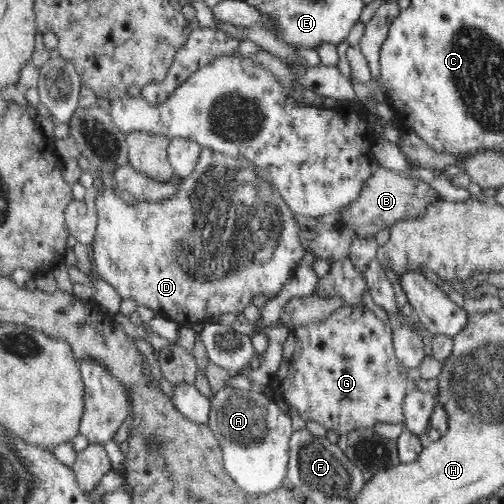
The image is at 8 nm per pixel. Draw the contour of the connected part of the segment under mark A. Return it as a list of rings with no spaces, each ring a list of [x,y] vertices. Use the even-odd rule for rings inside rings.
[[[224,385],[211,399],[207,424],[219,440],[227,475],[243,493],[261,496],[282,488],[287,478],[293,430],[290,417],[271,398],[230,390]]]

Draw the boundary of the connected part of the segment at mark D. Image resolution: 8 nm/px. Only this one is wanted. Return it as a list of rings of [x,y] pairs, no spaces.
[[[201,147],[201,153],[194,170],[183,177],[181,185],[178,186],[178,192],[171,199],[162,199],[161,201],[148,201],[145,199],[137,200],[133,205],[129,205],[112,189],[102,189],[102,194],[96,198],[97,208],[97,231],[92,242],[92,258],[96,274],[100,279],[105,280],[116,288],[120,298],[133,298],[138,305],[151,308],[156,314],[174,321],[179,325],[190,326],[198,323],[207,323],[214,316],[221,316],[226,312],[242,312],[252,296],[273,296],[284,288],[286,280],[292,276],[296,270],[298,262],[304,255],[304,244],[302,244],[301,229],[297,227],[295,215],[281,197],[278,189],[269,179],[270,174],[262,167],[254,165],[252,161],[243,158],[232,158],[231,156],[216,152],[206,147]]]

